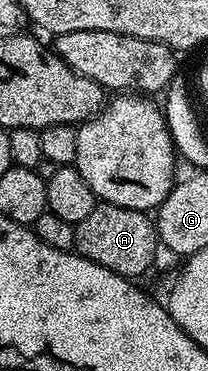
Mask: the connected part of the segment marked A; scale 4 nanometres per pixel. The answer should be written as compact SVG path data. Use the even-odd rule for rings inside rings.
M101 203L91 214L75 225L75 251L84 259L111 269L111 273L136 280L153 267L153 258L159 244L154 220L144 211L123 209L119 205Z

